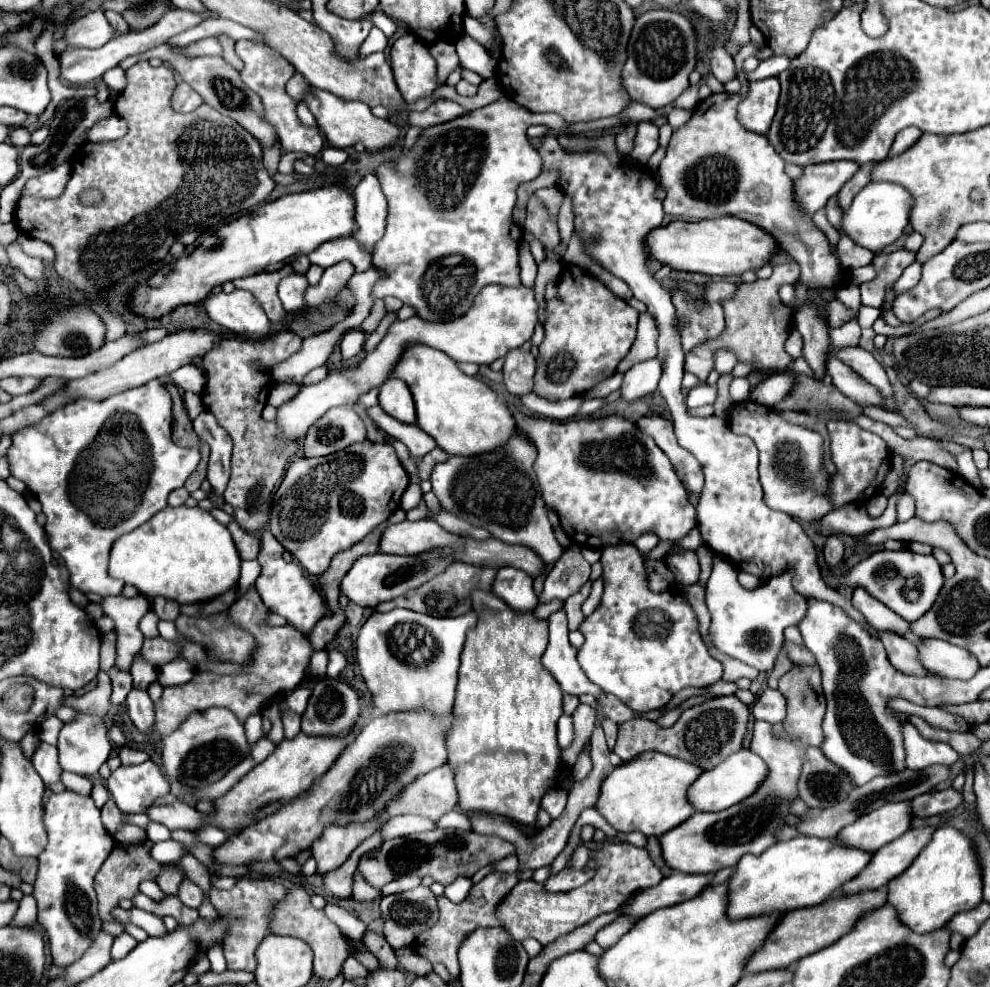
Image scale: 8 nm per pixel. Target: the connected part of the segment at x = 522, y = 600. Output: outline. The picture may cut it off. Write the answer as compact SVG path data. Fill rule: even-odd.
M501 568L497 572L493 592L517 612L533 612L539 602L533 592L533 578L515 568Z

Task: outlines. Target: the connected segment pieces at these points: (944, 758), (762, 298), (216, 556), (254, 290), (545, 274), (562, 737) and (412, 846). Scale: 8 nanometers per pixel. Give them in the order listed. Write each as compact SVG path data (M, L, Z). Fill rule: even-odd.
M911 722L903 724L903 740L905 740L905 752L907 752L905 766L911 770L923 770L933 764L951 766L959 760L959 754L949 744L923 738Z
M785 260L775 264L775 270L769 280L755 280L752 284L741 284L735 298L723 302L725 310L725 330L719 338L711 338L695 346L695 350L685 354L685 372L695 374L701 382L707 380L713 370L713 352L717 348L731 348L739 362L755 362L757 370L783 372L791 368L793 358L783 350L783 344L793 328L793 312L779 298L779 286L795 284L799 280L799 264L793 260ZM753 356L753 358L751 358Z
M167 506L149 522L123 534L111 548L109 576L135 586L143 596L165 596L179 604L211 600L229 590L239 578L241 558L229 530L211 512Z
M285 266L277 272L259 272L259 274L253 274L253 276L247 276L247 278L237 278L233 280L235 288L243 288L243 290L249 290L251 294L255 294L255 298L259 300L261 308L265 310L267 318L275 324L281 324L285 320L285 310L279 302L279 296L277 296L277 284L279 280L283 278L283 274L289 274L291 272L291 266Z
M546 258L538 265L537 277L535 280L534 290L536 292L536 300L539 304L538 316L539 322L545 322L545 288L547 283L555 276L559 276L563 270L563 265L557 261L551 261Z
M563 714L559 718L559 732L557 734L559 734L559 746L561 748L571 746L571 742L573 742L573 718L571 716Z
M435 828L421 834L411 834L405 838L395 838L385 842L383 846L367 852L359 860L359 874L373 886L383 888L385 884L405 876L431 876L435 882L447 886L457 876L473 876L479 868L497 862L509 854L515 854L515 846L497 838L497 836L483 836L477 832L463 832L463 830L443 830Z

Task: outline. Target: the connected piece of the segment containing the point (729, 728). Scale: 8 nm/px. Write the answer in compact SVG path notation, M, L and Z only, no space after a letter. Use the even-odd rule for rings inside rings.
M721 696L685 710L679 720L669 728L661 728L657 722L651 722L647 718L635 718L631 722L619 724L619 738L613 752L623 762L627 762L641 752L657 750L669 756L683 758L703 770L711 770L743 746L749 714L749 706L743 704L737 696Z

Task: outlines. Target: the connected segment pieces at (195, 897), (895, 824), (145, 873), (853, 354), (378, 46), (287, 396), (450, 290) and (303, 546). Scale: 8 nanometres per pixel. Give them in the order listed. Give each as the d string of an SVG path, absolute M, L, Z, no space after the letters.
M185 878L179 886L179 900L189 908L199 908L203 902L203 890L189 878Z
M891 802L843 828L837 838L847 846L877 852L881 846L905 834L911 826L911 820L911 802Z
M147 838L139 844L117 844L113 848L113 852L109 854L109 858L105 860L105 864L101 866L97 878L95 878L95 890L97 890L97 900L99 900L99 916L103 922L113 922L115 918L111 918L111 910L119 904L121 898L133 898L135 894L139 894L139 884L143 880L157 880L163 866L159 862L155 862L151 858L151 846L153 842Z
M845 346L845 350L835 350L835 356L847 364L849 368L853 368L861 378L865 378L869 384L877 386L881 390L881 394L887 400L887 408L893 410L893 390L891 384L887 380L885 370L879 366L879 362L875 360L875 356L859 346Z
M371 28L367 40L361 44L361 54L367 56L367 54L373 54L373 52L383 52L387 48L387 36L379 30L379 28Z
M275 384L271 388L271 406L279 408L281 402L289 402L299 388L301 388L299 384Z
M503 96L463 118L427 128L407 156L399 156L399 160L391 156L379 166L377 178L389 202L389 214L385 236L373 250L373 264L389 272L387 280L375 286L373 298L395 296L403 304L415 308L419 318L441 322L463 316L487 284L519 286L517 252L523 230L511 218L517 198L515 190L521 182L537 178L542 170L542 160L526 135L531 124L549 126L551 131L561 134L568 130L568 123L561 116L533 114Z
M363 440L351 444L347 452L335 452L323 458L297 458L289 464L283 482L275 492L269 530L311 576L323 574L337 552L351 548L355 542L365 538L377 524L385 522L389 514L399 508L399 500L409 486L409 474L403 470L391 444Z

